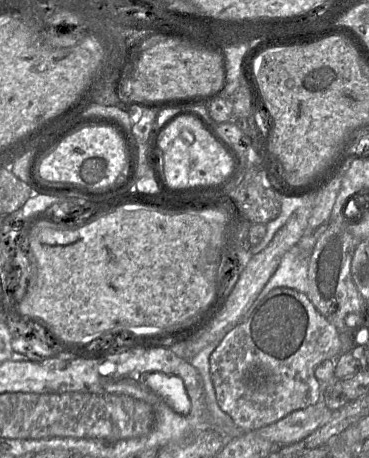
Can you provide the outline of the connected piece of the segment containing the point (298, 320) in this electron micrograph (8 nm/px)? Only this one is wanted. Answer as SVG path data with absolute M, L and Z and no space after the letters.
M275 288L262 300L256 300L253 303L247 316L223 337L210 355L210 376L218 405L243 432L258 430L282 419L295 410L317 404L320 397L320 382L315 377L315 368L322 361L337 359L341 354L343 353L341 353L341 340L338 329L315 308L308 295L292 288Z

